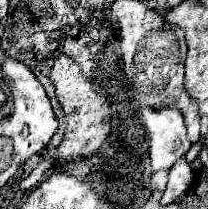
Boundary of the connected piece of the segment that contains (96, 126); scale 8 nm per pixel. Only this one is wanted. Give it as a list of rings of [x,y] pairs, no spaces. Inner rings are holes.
[[[59,56],[51,68],[51,82],[55,86],[55,94],[57,100],[61,104],[61,110],[65,114],[65,134],[61,144],[55,148],[53,156],[55,160],[71,160],[75,156],[91,156],[95,154],[101,144],[105,142],[105,136],[111,132],[111,104],[107,102],[105,96],[99,94],[97,86],[93,80],[85,78],[79,70],[79,66],[67,58],[67,56]]]

